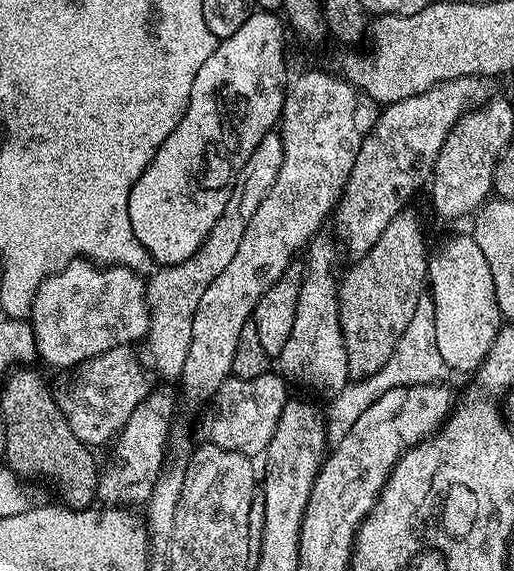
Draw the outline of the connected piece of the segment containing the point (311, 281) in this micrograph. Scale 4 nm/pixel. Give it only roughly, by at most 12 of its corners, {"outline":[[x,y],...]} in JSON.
{"outline":[[307,245],[296,321],[278,363],[329,398],[349,383],[336,246]]}

